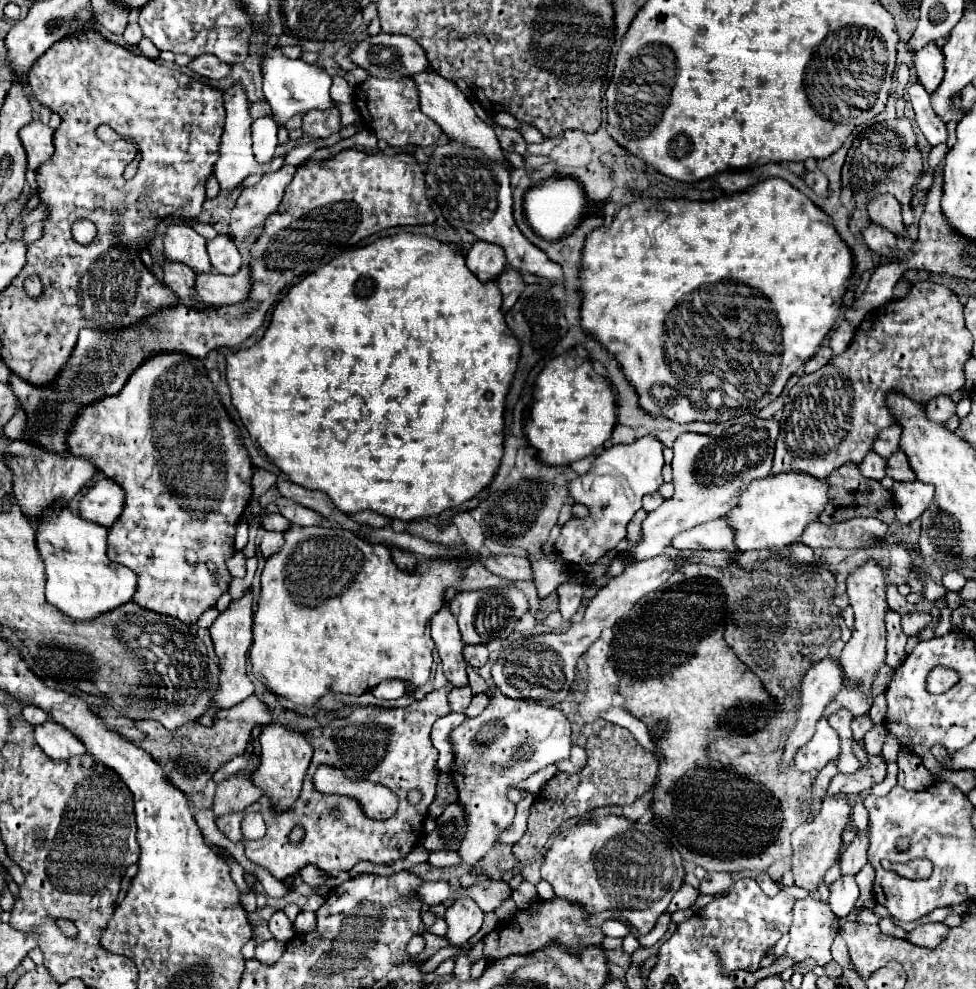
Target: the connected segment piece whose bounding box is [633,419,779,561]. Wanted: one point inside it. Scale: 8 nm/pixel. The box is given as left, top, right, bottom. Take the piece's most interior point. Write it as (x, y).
(708, 473)

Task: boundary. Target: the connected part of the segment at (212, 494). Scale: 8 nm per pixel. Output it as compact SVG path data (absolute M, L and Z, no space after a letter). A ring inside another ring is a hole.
M183 353L147 359L131 375L119 395L101 399L95 407L83 409L67 443L71 453L89 459L107 479L117 481L125 491L123 513L107 535L107 557L129 567L137 575L133 603L141 609L175 617L185 625L195 623L203 611L215 607L217 599L231 583L227 559L235 553L235 529L251 499L253 465L243 447L241 433L223 409L203 363ZM187 549L209 551L203 559L217 563L219 583L209 575L207 563L191 567L185 561Z

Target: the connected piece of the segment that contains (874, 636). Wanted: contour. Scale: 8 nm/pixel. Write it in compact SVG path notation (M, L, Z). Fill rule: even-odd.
M869 559L861 567L857 567L853 573L849 573L847 597L849 597L849 605L855 611L855 629L853 629L851 639L847 641L847 645L841 651L841 663L849 677L847 689L851 689L851 691L861 689L863 693L869 693L871 681L873 681L875 673L883 667L883 659L885 659L884 618L889 606L885 594L885 573L883 573L881 565L875 563L873 559ZM875 617L881 617L881 619L875 619ZM855 679L863 679L863 685L857 685Z

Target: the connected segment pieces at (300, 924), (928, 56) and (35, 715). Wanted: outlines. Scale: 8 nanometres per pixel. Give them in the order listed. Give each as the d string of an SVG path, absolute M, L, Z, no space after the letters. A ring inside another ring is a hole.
M301 911L301 913L297 915L297 919L295 919L295 931L297 931L297 933L315 931L315 923L317 923L315 913L311 913L311 911Z
M931 41L923 49L913 53L913 67L919 83L925 87L927 93L935 91L939 83L943 81L943 53L941 49Z
M25 705L23 707L23 717L31 723L31 725L39 725L39 723L45 723L47 721L47 713L35 705Z

